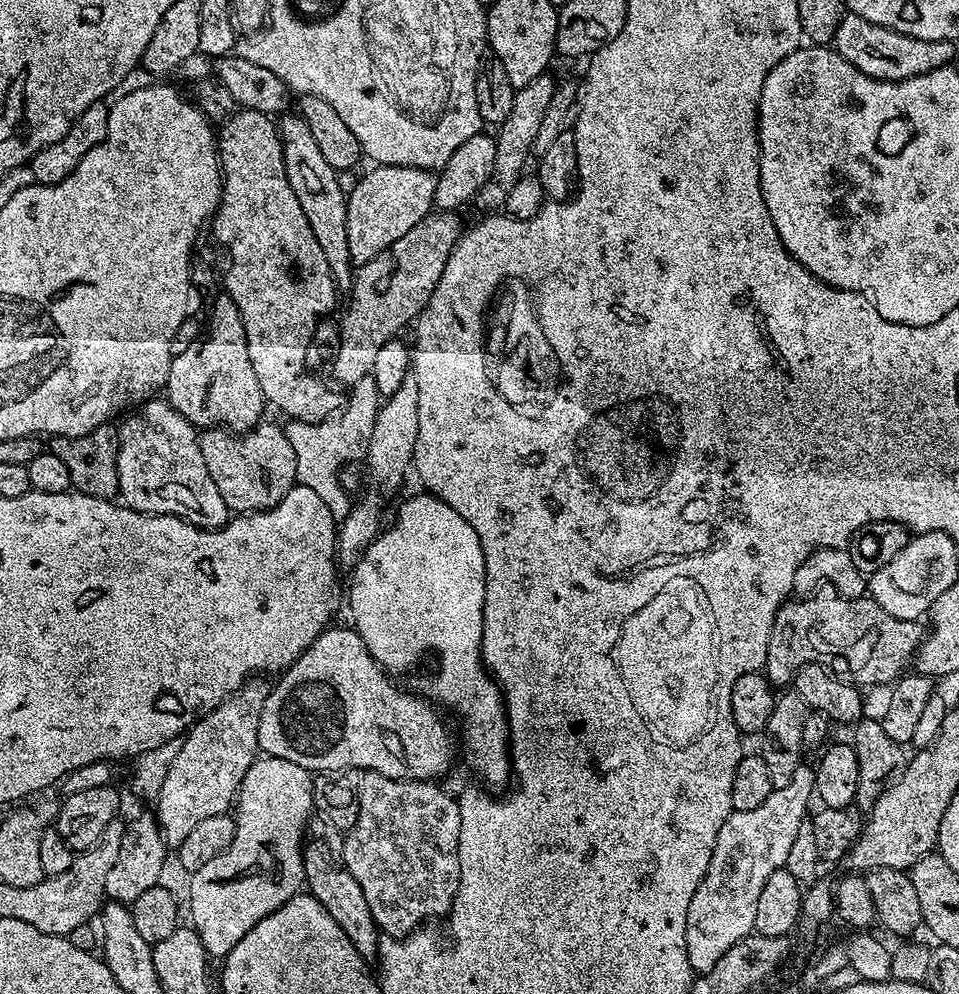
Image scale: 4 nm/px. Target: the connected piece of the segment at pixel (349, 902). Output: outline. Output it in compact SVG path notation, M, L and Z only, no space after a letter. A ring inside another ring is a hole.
M309 851L304 857L304 874L306 877L307 891L322 906L326 906L326 914L346 930L346 938L354 942L354 950L362 954L362 958L372 962L379 957L380 941L382 933L378 925L374 922L374 914L370 914L370 902L366 902L366 894L362 894L362 886L354 882L354 874L350 874L348 869L334 862L333 857L323 851Z

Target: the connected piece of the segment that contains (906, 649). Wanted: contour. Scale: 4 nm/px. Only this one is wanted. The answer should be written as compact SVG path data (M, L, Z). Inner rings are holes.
M821 586L815 592L799 598L789 598L780 605L774 618L774 626L770 630L770 642L766 646L766 662L762 671L772 685L788 686L795 681L796 672L802 665L823 664L837 676L857 686L888 686L905 675L907 668L904 667L913 663L916 650L926 635L925 629L920 629L920 626L915 620L903 620L894 618L894 614L886 614L886 610L882 610L882 606L878 606L878 602L874 602L867 595L851 600L831 586Z

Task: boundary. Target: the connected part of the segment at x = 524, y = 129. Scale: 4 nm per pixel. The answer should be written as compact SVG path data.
M548 74L539 76L534 78L534 82L516 89L514 110L510 110L506 122L499 124L498 131L495 133L496 149L494 150L494 158L496 161L494 162L494 174L486 182L486 186L482 186L482 190L476 195L475 207L488 208L484 210L503 209L506 194L510 194L514 182L518 182L518 178L525 175L527 168L524 167L528 164L528 156L533 155L538 126L541 125L542 116L546 112L546 108L549 106L558 85L557 81L552 81L550 77L551 75Z

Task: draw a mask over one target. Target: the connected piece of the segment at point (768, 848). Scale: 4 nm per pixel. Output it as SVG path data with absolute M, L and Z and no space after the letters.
M802 762L798 770L794 770L794 778L790 778L786 786L773 788L762 806L755 810L732 811L726 822L722 822L710 866L698 890L694 890L694 898L690 898L690 910L686 910L686 952L693 973L714 970L718 958L722 958L730 946L753 935L762 886L766 886L766 878L770 878L774 870L784 867L790 845L798 835L798 826L802 826L809 815L808 799L813 799L815 791L813 765Z

